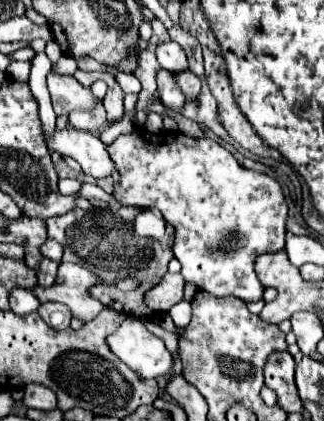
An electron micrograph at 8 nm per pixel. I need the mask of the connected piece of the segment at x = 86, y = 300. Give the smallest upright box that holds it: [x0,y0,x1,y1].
[33,264,103,322]

